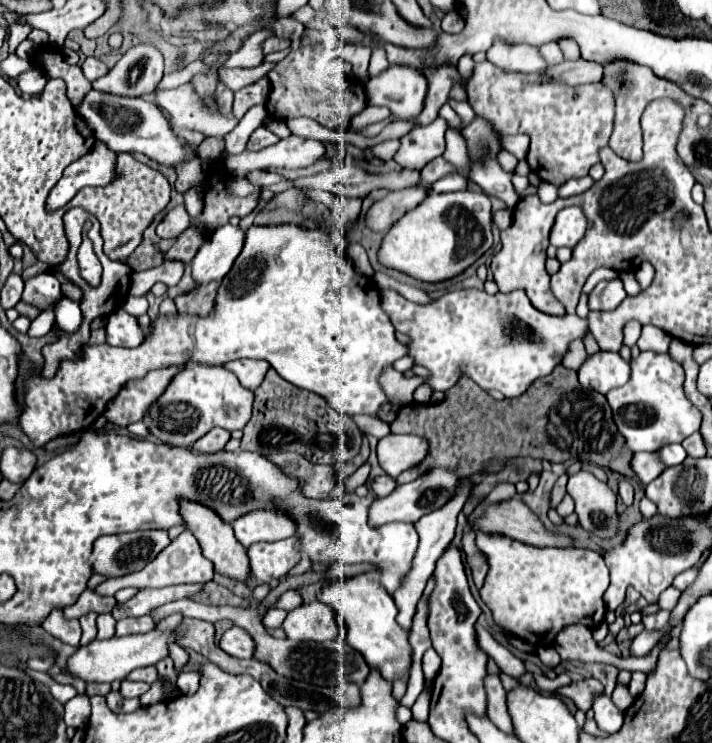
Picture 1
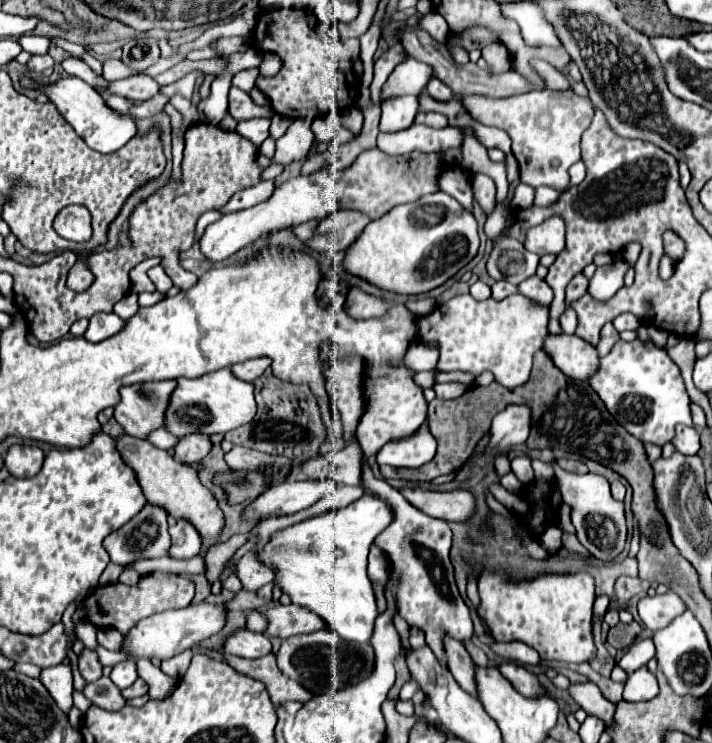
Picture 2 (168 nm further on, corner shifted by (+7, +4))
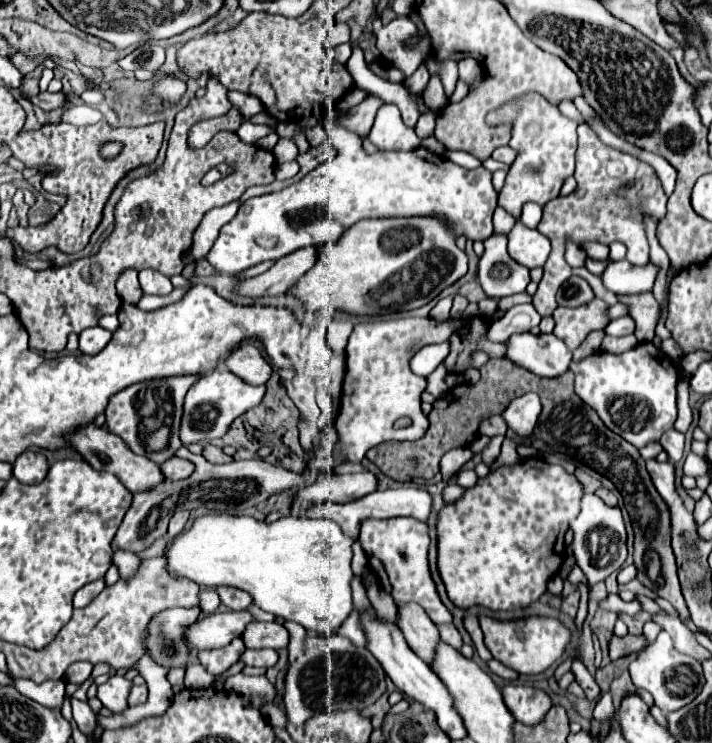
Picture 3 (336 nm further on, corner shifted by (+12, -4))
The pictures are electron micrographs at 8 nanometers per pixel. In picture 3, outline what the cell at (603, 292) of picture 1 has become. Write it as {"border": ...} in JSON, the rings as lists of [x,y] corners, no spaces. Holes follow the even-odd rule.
{"border":[[[628,260],[612,262],[602,274],[604,286],[614,294],[642,294],[652,290],[660,268],[652,262],[648,266],[632,266]]]}

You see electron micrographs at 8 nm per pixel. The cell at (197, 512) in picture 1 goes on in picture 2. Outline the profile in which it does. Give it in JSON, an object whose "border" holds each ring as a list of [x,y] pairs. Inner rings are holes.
{"border":[[[129,434],[117,438],[117,448],[123,460],[135,470],[143,494],[153,506],[161,506],[173,518],[185,518],[187,522],[193,522],[205,546],[215,546],[219,542],[221,532],[225,528],[225,516],[211,490],[199,482],[199,476],[191,466],[177,462],[165,450],[155,448],[147,440],[133,438]]]}

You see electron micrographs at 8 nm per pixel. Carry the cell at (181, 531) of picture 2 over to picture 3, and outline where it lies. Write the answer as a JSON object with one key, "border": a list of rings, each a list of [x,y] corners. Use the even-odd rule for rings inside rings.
{"border":[[[184,510],[184,512],[176,512],[176,516],[172,516],[170,526],[168,526],[168,536],[178,536],[184,530],[184,526],[188,522],[188,514],[190,512]]]}

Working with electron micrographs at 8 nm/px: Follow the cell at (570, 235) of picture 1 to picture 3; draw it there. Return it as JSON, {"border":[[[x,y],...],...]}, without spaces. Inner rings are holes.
{"border":[[[516,222],[508,232],[508,254],[522,266],[542,268],[550,254],[550,240],[538,230],[530,230],[522,222]]]}

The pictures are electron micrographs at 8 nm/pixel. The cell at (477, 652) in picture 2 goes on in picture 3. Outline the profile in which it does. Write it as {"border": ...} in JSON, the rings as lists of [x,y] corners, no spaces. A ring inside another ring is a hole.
{"border":[[[436,624],[436,628],[440,630],[440,638],[442,638],[446,644],[454,646],[456,650],[462,648],[462,638],[460,638],[458,630],[454,628],[454,624],[446,624],[446,626],[438,626],[438,624]]]}

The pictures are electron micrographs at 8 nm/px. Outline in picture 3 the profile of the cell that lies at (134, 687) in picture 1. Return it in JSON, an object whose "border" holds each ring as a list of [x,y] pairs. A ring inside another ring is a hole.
{"border":[[[132,686],[132,690],[130,690],[130,698],[128,698],[130,706],[142,704],[142,702],[146,702],[146,698],[148,698],[148,688],[146,688],[146,686]]]}

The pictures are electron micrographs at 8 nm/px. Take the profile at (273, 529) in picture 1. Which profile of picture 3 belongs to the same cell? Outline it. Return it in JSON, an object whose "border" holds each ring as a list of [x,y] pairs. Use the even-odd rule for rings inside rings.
{"border":[[[358,472],[358,474],[328,474],[324,480],[314,482],[312,486],[300,488],[294,496],[292,504],[302,508],[312,506],[312,502],[352,502],[362,498],[378,488],[378,480],[372,472]]]}

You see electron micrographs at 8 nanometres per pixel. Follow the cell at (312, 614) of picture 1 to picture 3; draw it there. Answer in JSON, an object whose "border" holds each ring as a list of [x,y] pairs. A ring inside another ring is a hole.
{"border":[[[252,622],[242,634],[242,642],[246,648],[280,650],[288,646],[288,630],[278,622]]]}

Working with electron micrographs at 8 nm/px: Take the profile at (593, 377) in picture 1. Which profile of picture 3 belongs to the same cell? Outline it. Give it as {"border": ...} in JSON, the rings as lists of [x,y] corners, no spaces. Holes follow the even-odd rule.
{"border":[[[512,334],[508,338],[508,358],[538,376],[560,376],[568,370],[572,352],[554,334]]]}

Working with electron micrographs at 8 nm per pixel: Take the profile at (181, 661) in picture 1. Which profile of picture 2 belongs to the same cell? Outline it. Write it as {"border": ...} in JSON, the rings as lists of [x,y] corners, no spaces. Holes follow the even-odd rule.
{"border":[[[183,650],[181,654],[177,654],[177,656],[169,658],[169,660],[163,660],[161,662],[161,670],[165,674],[169,674],[171,678],[177,678],[179,680],[185,674],[189,662],[191,662],[191,650]]]}

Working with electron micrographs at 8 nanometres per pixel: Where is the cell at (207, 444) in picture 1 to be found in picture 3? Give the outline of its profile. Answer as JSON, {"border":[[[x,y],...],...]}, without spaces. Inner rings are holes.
{"border":[[[174,456],[174,458],[166,460],[160,466],[160,470],[162,470],[166,480],[184,480],[184,478],[188,478],[194,472],[194,466],[188,460],[182,460],[182,458]]]}

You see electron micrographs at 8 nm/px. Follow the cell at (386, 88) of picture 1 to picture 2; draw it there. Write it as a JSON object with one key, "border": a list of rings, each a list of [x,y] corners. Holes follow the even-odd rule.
{"border":[[[397,96],[397,98],[385,98],[381,104],[381,132],[397,132],[403,128],[409,128],[415,120],[415,114],[419,110],[419,98],[417,96]]]}

